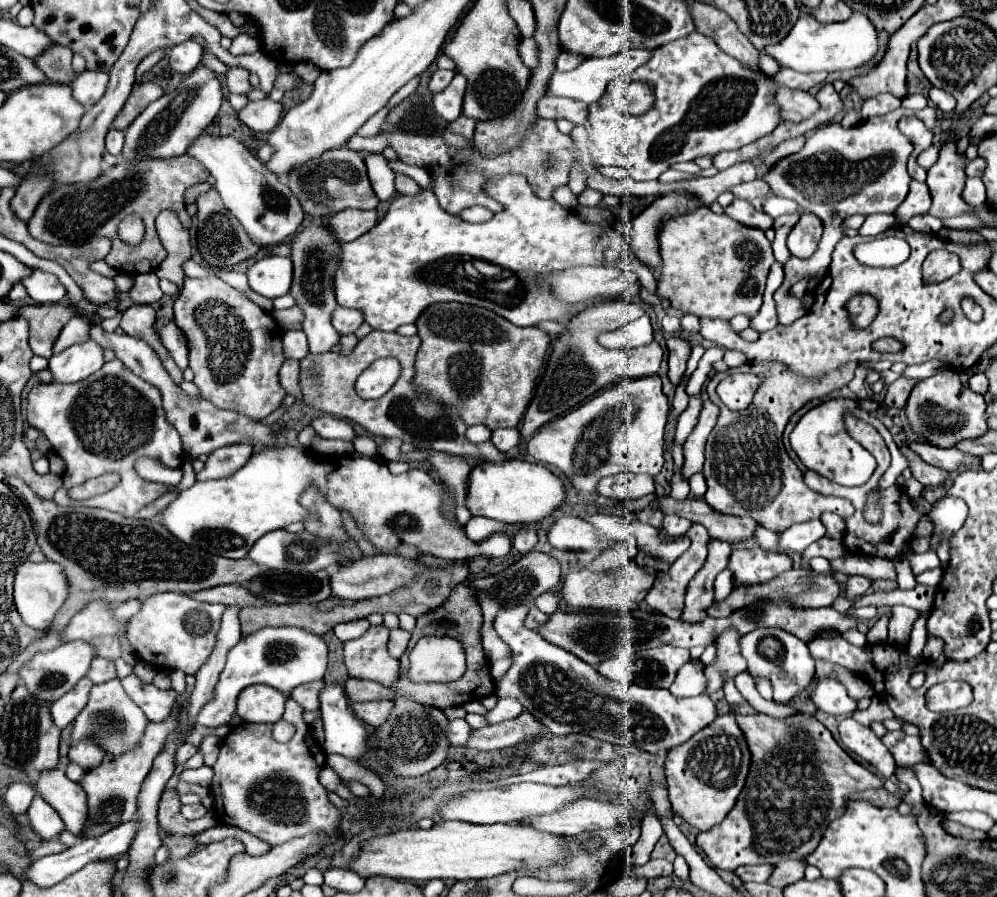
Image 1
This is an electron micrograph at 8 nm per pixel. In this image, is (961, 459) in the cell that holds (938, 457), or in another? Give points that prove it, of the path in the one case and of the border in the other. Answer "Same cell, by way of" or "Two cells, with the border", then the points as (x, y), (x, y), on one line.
Same cell, by way of (949, 458)

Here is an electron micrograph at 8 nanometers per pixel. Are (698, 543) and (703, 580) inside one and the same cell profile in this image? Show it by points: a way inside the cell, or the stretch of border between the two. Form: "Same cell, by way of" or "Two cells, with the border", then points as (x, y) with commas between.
Two cells, with the border (681, 619), (682, 611), (685, 609), (687, 586), (693, 579), (693, 576), (703, 567), (708, 556)

